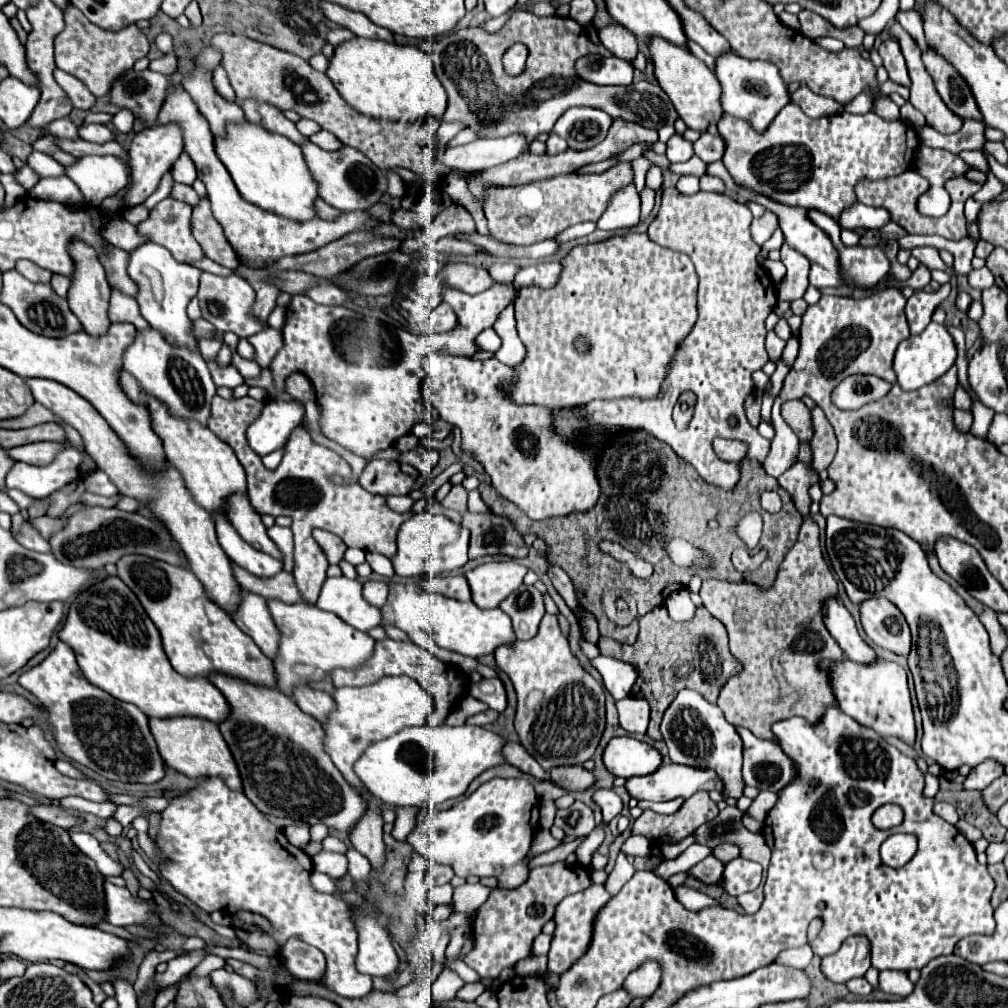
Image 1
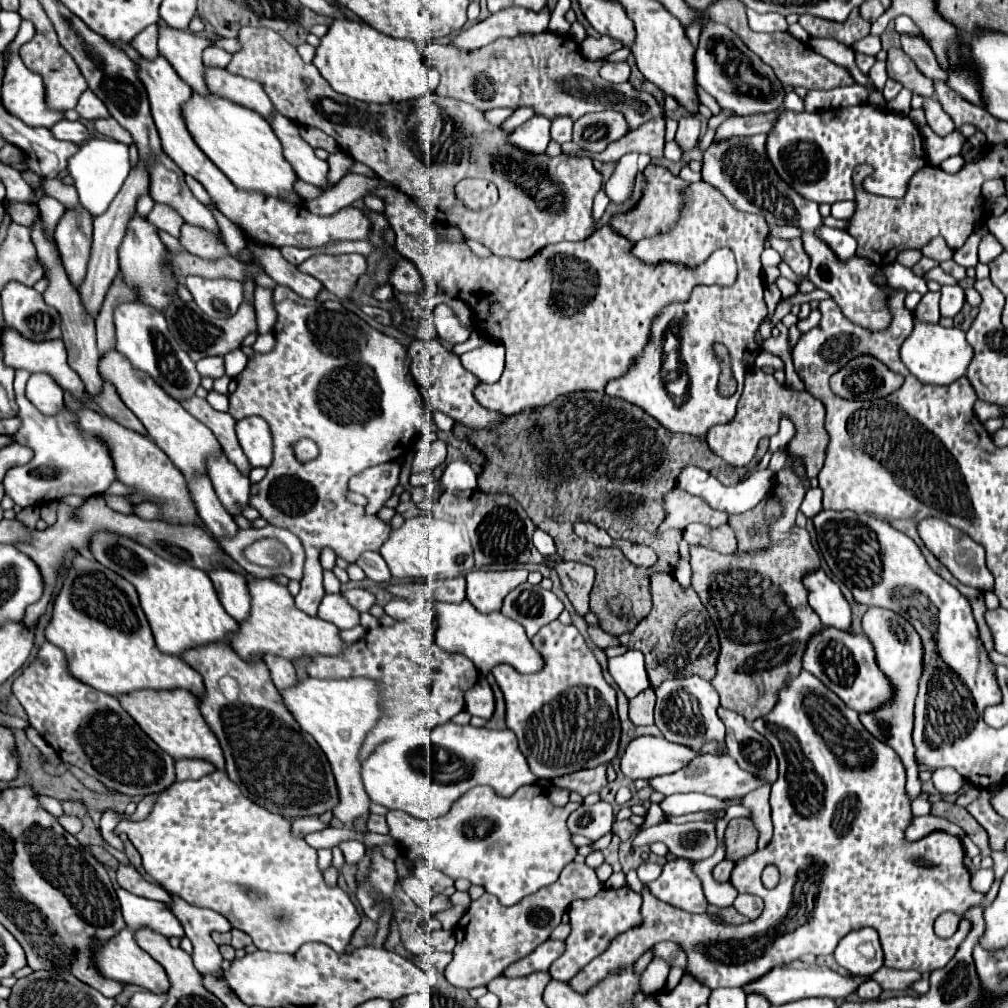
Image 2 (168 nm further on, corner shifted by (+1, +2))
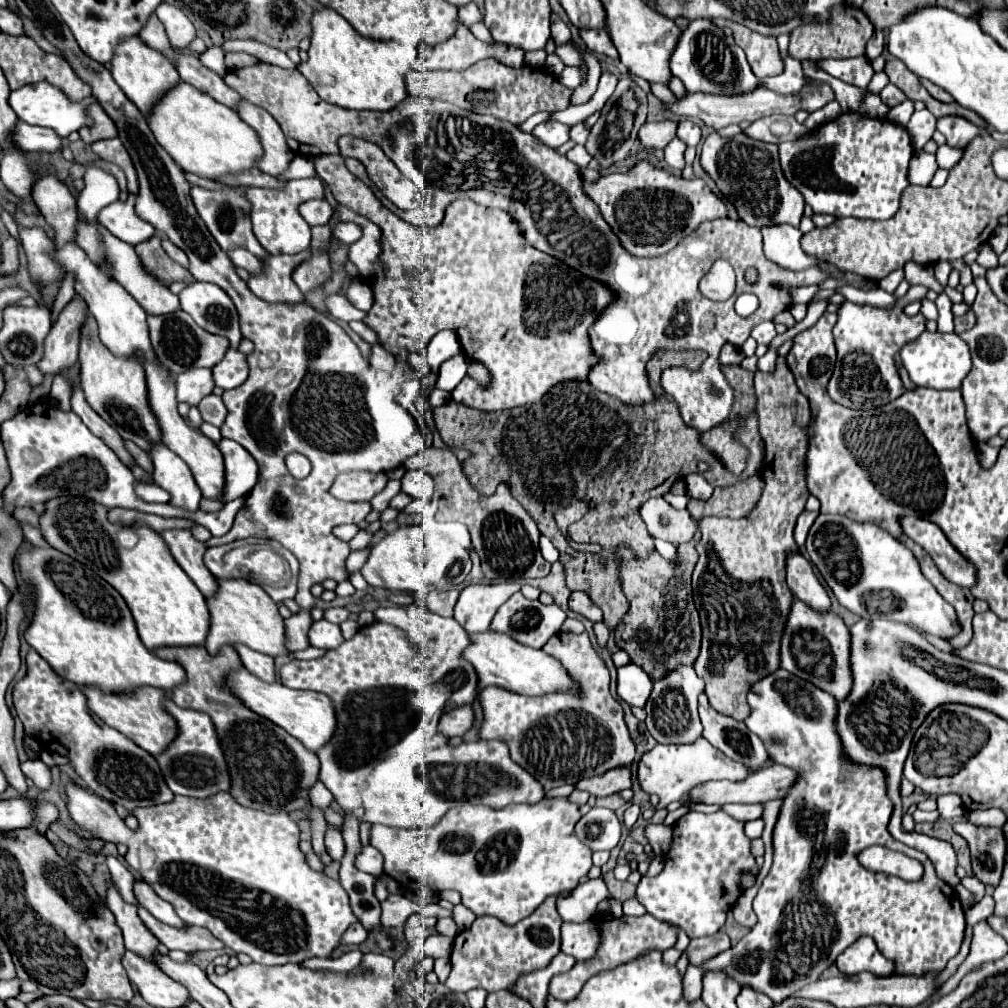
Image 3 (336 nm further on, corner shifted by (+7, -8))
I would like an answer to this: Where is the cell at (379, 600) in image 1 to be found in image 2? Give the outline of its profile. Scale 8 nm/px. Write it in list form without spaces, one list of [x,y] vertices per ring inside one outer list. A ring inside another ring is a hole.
[[[353,588],[353,590],[345,590],[345,598],[349,600],[349,604],[353,604],[359,612],[367,612],[373,604],[375,604],[375,596],[365,590],[365,588]]]

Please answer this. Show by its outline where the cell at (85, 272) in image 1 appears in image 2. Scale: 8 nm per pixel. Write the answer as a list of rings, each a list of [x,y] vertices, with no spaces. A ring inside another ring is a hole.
[[[85,208],[65,210],[57,228],[55,242],[61,252],[65,272],[75,288],[79,288],[87,274],[87,264],[91,256],[91,214]]]

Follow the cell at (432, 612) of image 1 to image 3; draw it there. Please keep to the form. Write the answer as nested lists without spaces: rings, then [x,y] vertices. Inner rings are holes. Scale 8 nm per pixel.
[[[483,632],[483,634],[473,634],[471,636],[473,644],[465,650],[463,658],[467,658],[477,674],[479,674],[479,690],[485,686],[501,686],[505,690],[511,690],[515,694],[523,696],[545,696],[551,692],[563,692],[563,694],[581,694],[581,686],[567,674],[563,664],[545,654],[543,650],[527,648],[513,638],[507,638],[507,634],[495,634],[495,632]]]

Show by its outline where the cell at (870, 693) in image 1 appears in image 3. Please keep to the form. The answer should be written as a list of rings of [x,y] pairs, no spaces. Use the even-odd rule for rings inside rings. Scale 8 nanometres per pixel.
[[[793,598],[783,634],[781,634],[781,668],[799,674],[799,678],[823,688],[835,698],[845,698],[851,690],[851,670],[849,670],[849,628],[845,622],[829,612],[817,612],[809,608],[799,598]]]

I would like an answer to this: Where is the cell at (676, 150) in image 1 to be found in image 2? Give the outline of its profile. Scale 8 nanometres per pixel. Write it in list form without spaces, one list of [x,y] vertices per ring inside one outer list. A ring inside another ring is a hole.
[[[689,114],[685,118],[679,120],[679,128],[677,128],[677,134],[675,134],[675,142],[679,144],[679,148],[683,152],[689,152],[695,148],[699,140],[699,118]]]

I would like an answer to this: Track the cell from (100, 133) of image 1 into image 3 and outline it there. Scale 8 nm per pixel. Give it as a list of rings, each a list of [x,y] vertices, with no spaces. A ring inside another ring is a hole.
[[[17,120],[15,128],[11,130],[11,138],[17,148],[25,152],[55,152],[61,148],[63,140],[55,136],[53,130],[41,128],[41,126],[31,126],[23,120]]]

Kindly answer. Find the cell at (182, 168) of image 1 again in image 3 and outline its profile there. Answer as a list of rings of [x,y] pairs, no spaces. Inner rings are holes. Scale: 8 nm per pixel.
[[[191,186],[191,198],[193,204],[197,206],[199,216],[207,224],[209,232],[221,246],[221,250],[231,258],[231,262],[239,268],[245,268],[247,272],[261,272],[265,264],[267,250],[259,246],[253,230],[251,230],[251,202],[245,196],[245,188],[215,188],[207,190],[201,186]]]

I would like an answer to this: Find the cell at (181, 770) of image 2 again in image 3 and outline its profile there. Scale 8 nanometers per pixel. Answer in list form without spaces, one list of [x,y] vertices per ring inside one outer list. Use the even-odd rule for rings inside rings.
[[[169,696],[165,698],[163,706],[177,722],[177,736],[161,754],[155,756],[155,760],[161,768],[163,778],[173,780],[173,794],[189,798],[209,798],[217,792],[229,792],[231,776],[211,716],[199,710],[179,708]]]

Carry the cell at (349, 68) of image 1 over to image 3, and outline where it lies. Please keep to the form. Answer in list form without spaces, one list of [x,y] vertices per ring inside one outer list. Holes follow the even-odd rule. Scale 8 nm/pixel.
[[[333,8],[313,12],[309,60],[301,62],[297,68],[315,86],[317,94],[325,102],[341,108],[391,110],[407,96],[407,64],[401,44],[395,40],[371,40],[361,36]]]

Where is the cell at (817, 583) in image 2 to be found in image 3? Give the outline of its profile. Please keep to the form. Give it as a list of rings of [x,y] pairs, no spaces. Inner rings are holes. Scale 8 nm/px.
[[[787,552],[787,584],[793,596],[807,602],[813,610],[829,610],[831,602],[825,588],[813,574],[811,562],[799,552]]]

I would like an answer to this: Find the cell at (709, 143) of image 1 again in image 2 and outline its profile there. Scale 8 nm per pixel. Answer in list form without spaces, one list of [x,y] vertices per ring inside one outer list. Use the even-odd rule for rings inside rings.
[[[777,112],[751,114],[751,116],[731,116],[717,128],[713,142],[723,142],[723,140],[729,140],[735,136],[767,134],[769,128],[773,126],[773,116],[777,116]]]

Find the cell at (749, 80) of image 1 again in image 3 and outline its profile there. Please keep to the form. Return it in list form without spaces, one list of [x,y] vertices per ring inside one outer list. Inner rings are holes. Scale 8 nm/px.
[[[695,20],[681,32],[677,46],[669,58],[671,74],[677,76],[687,92],[705,92],[705,94],[741,94],[753,90],[759,80],[749,68],[745,52],[735,44],[729,44],[725,32],[715,26],[711,20]]]

